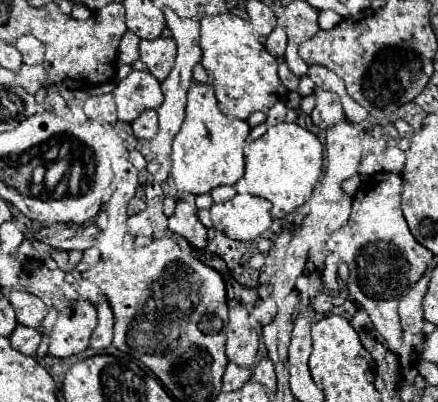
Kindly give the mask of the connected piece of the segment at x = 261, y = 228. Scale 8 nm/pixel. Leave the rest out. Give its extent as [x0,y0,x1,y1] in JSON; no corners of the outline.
[210,194,274,242]

